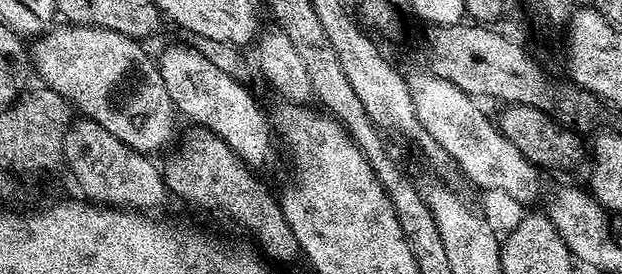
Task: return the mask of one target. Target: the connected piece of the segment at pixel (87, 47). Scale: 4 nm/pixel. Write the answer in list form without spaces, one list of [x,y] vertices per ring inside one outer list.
[[[78,25],[59,26],[52,26],[47,34],[38,36],[30,44],[29,59],[33,64],[34,74],[36,71],[43,78],[41,80],[46,86],[67,99],[80,116],[103,125],[125,145],[150,157],[155,155],[154,151],[166,152],[177,139],[177,134],[175,135],[177,112],[169,97],[169,89],[165,89],[165,81],[161,81],[159,64],[154,58],[150,59],[147,56],[147,51],[143,48],[144,44],[113,29]]]

